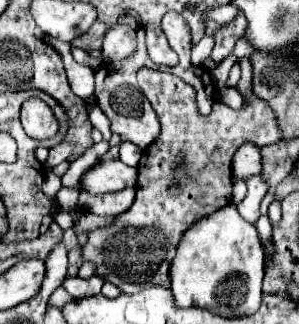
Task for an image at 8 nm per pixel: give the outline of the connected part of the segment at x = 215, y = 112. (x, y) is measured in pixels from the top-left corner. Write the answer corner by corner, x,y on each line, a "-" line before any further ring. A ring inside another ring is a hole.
250,57
240,59
240,69
240,95
244,97
244,107
236,111
216,103
208,117
202,117
196,111
194,89
176,75
154,69
138,71
138,87
152,103
162,133
142,151
132,207
118,215
114,225
90,231
88,245
82,251
84,259
98,265
96,273
114,283
122,293
134,295
150,285
162,285
168,289
168,269
182,233
192,223
232,203
232,157
236,149
244,143
264,147
280,141
274,111
252,91
-
174,183
180,185
178,195
168,193
168,187

